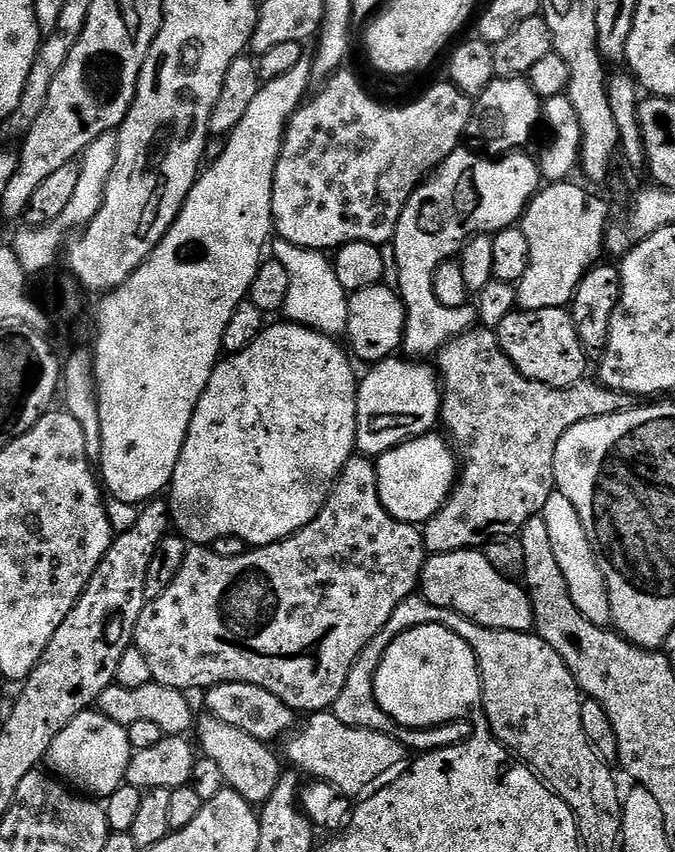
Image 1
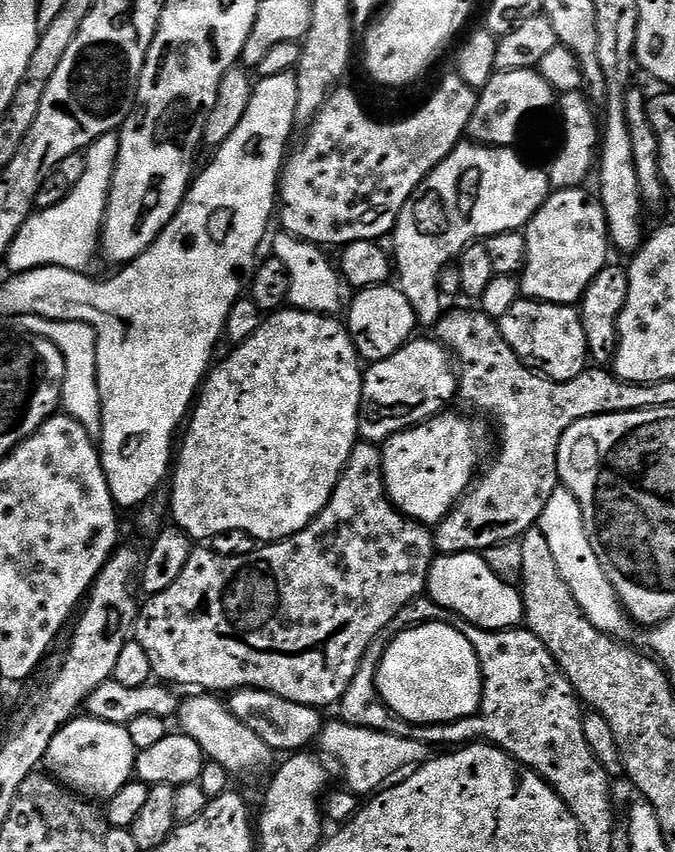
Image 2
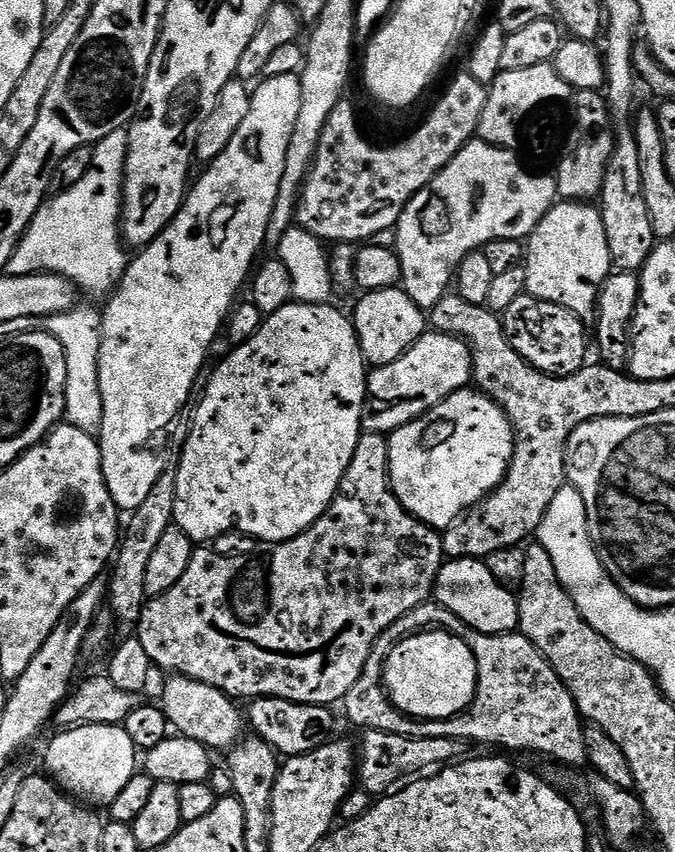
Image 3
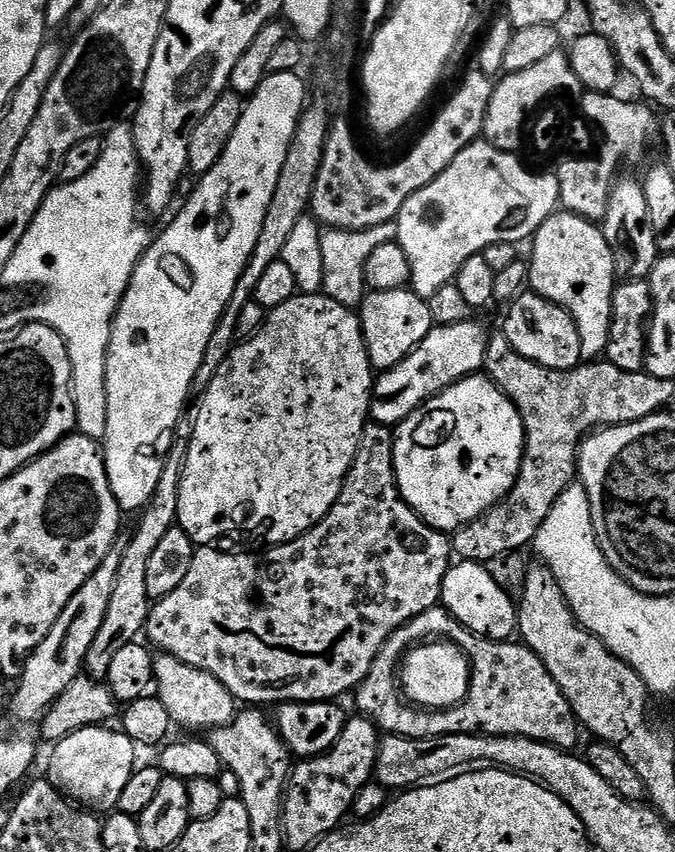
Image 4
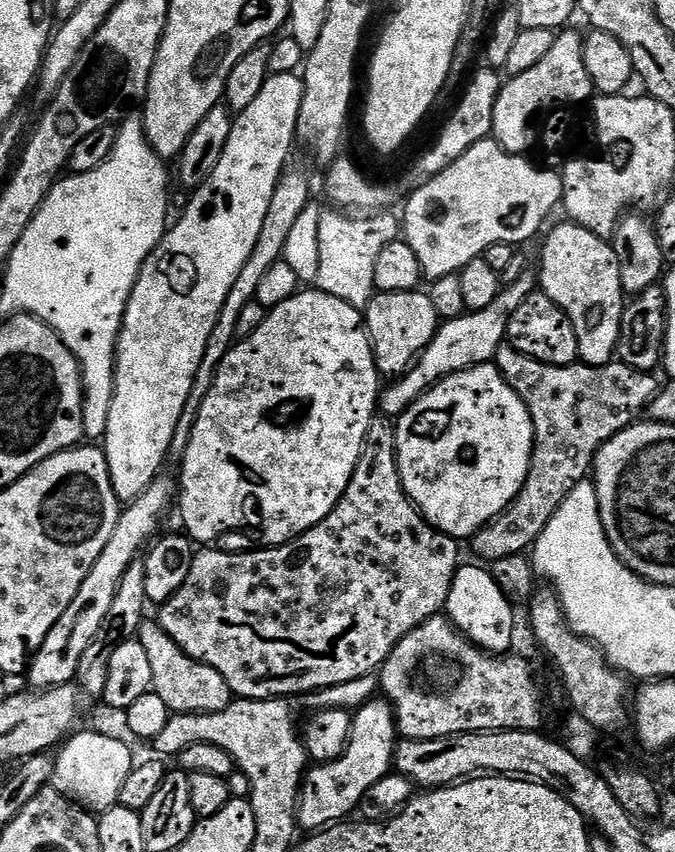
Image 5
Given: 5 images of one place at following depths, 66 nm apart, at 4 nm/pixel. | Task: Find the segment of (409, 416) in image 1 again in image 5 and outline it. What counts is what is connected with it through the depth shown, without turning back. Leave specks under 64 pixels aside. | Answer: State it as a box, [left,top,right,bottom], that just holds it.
[379,270,537,418]

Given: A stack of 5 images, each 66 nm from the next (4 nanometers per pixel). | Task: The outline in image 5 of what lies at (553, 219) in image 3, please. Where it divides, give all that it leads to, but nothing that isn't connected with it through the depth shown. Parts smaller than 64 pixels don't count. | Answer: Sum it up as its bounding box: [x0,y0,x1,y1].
[539,222,626,364]

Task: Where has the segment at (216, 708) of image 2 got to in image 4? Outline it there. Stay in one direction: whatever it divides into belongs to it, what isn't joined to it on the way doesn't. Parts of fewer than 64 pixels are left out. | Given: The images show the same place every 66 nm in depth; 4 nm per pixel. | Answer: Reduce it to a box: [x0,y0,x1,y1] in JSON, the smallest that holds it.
[152,655,238,730]

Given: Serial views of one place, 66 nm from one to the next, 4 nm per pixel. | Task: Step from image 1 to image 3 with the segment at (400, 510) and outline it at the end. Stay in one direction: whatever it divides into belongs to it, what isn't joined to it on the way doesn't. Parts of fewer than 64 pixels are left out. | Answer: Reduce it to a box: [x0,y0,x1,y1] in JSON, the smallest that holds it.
[388,386,516,530]

